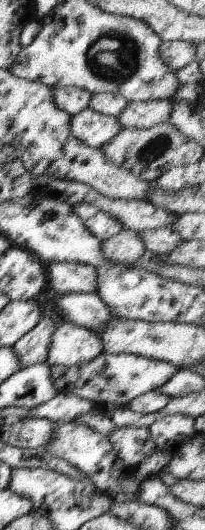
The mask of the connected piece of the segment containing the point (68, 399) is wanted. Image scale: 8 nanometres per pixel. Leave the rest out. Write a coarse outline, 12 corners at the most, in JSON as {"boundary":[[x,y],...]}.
{"boundary":[[58,393],[23,418],[66,423],[82,417],[93,405],[88,399]]}

